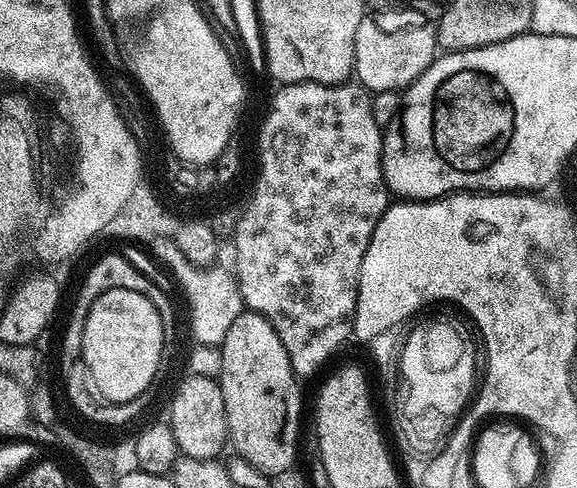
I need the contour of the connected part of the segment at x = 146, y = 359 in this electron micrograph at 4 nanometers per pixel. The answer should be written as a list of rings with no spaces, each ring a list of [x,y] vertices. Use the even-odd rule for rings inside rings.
[[[114,289],[105,291],[93,303],[84,325],[84,343],[81,358],[88,365],[95,384],[95,392],[104,402],[123,404],[129,400],[137,400],[144,396],[151,385],[151,380],[159,373],[159,360],[163,357],[163,325],[165,318],[145,299],[145,295],[137,295],[137,291]]]

